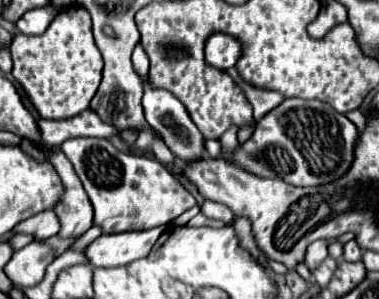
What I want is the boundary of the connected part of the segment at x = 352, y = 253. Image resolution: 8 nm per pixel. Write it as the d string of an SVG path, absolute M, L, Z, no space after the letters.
M349 240L349 242L345 244L345 254L343 254L343 258L345 258L347 262L357 262L357 260L363 258L363 250L359 248L357 240Z

